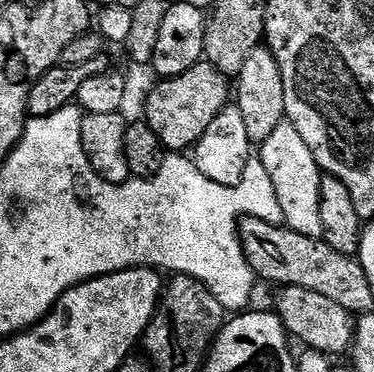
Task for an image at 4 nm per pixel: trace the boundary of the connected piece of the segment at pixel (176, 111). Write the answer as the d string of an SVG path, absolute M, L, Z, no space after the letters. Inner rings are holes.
M207 60L196 62L194 68L190 68L173 78L157 81L157 83L144 102L142 118L150 128L154 128L154 134L162 140L162 144L166 148L195 147L197 140L206 132L206 128L210 128L214 116L218 116L218 112L222 112L222 108L229 105L230 102L229 75L218 72L218 68L214 68Z

